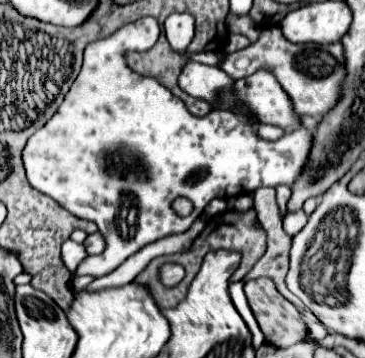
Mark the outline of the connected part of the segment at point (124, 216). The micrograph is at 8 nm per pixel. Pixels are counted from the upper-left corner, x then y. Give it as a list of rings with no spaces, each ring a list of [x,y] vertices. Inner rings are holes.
[[[147,17],[121,27],[119,31],[115,31],[115,35],[107,39],[91,43],[85,51],[81,73],[73,81],[61,107],[27,141],[23,149],[23,165],[31,187],[49,195],[71,215],[93,221],[105,239],[105,251],[95,257],[85,257],[75,269],[75,277],[107,275],[147,243],[187,231],[191,223],[203,213],[205,205],[215,197],[227,199],[239,193],[255,191],[259,187],[291,185],[295,181],[295,175],[299,175],[303,163],[307,161],[307,151],[311,149],[311,131],[297,129],[295,133],[285,133],[277,141],[263,141],[255,135],[251,125],[239,121],[237,115],[231,115],[227,111],[211,111],[205,117],[193,117],[185,109],[183,101],[171,95],[159,81],[133,73],[125,63],[125,53],[153,47],[157,37],[159,25],[155,19]],[[115,151],[139,157],[145,165],[145,177],[137,179],[135,171],[123,175],[109,173],[109,153]],[[177,197],[185,197],[193,203],[193,211],[187,217],[179,217],[173,211],[171,203]]]

